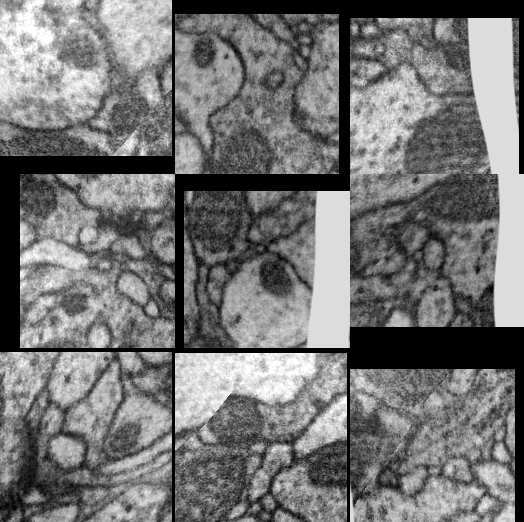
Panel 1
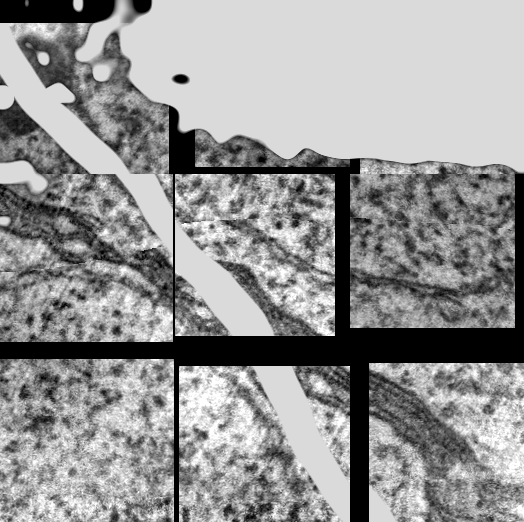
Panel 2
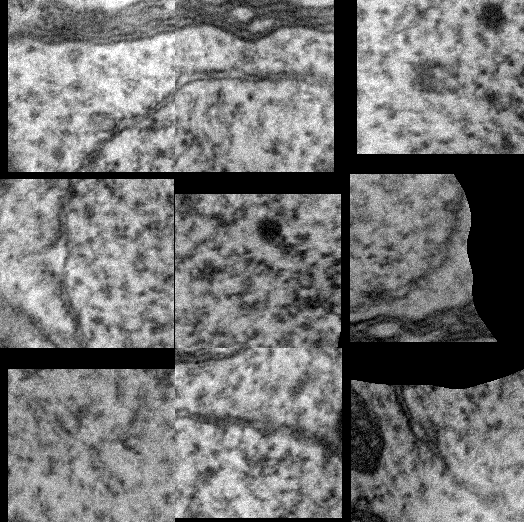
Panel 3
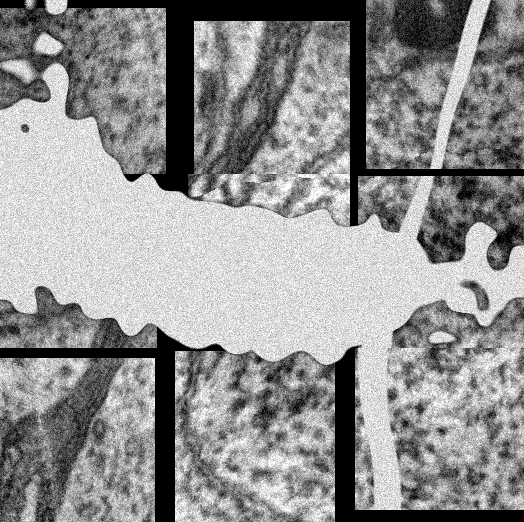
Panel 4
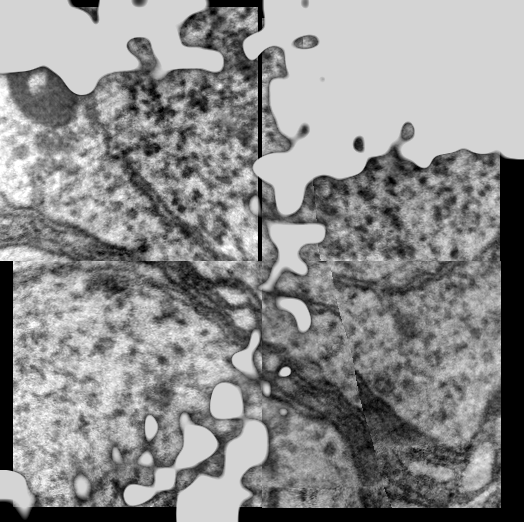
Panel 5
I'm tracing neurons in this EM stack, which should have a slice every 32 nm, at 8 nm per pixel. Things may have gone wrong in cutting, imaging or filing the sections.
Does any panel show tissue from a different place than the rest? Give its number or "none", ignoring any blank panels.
1

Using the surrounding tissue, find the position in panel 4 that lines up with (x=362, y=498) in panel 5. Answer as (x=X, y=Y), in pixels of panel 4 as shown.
(x=28, y=418)

